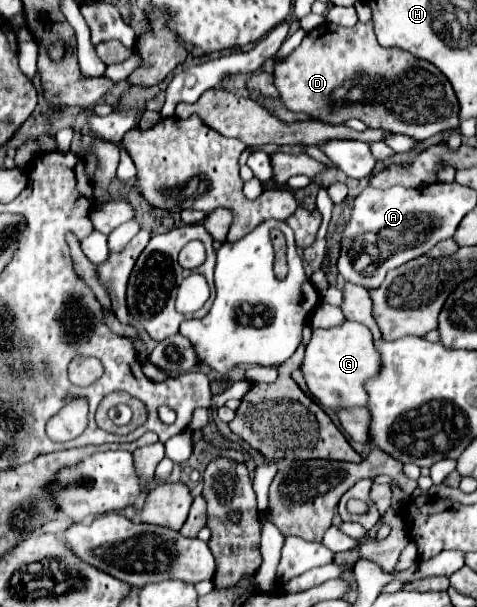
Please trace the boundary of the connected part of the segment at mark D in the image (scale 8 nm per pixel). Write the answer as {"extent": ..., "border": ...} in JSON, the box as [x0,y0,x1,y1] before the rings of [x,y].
{"extent":[273,22,459,140],"border":[[[325,22],[311,30],[283,62],[275,64],[273,78],[281,92],[281,102],[291,112],[303,112],[313,120],[329,124],[343,124],[349,118],[359,118],[367,128],[381,128],[385,132],[405,134],[417,140],[427,140],[459,124],[459,102],[443,72],[431,62],[419,60],[401,48],[383,48],[375,38],[371,22],[357,22],[351,28]]]}

